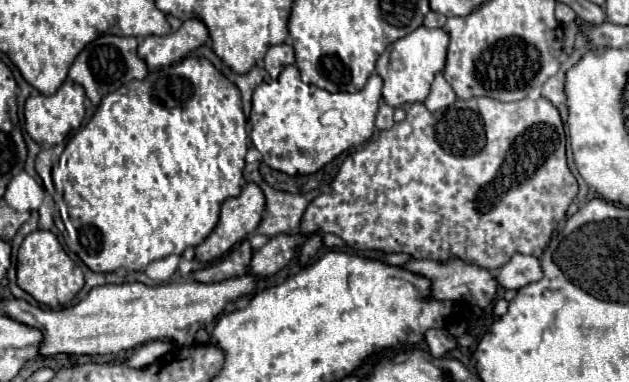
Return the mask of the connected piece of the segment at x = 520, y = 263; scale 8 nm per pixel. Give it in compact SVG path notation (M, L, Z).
M513 254L511 260L501 268L501 272L495 272L497 284L501 284L505 290L519 290L531 282L541 280L541 264L535 256L525 254Z

